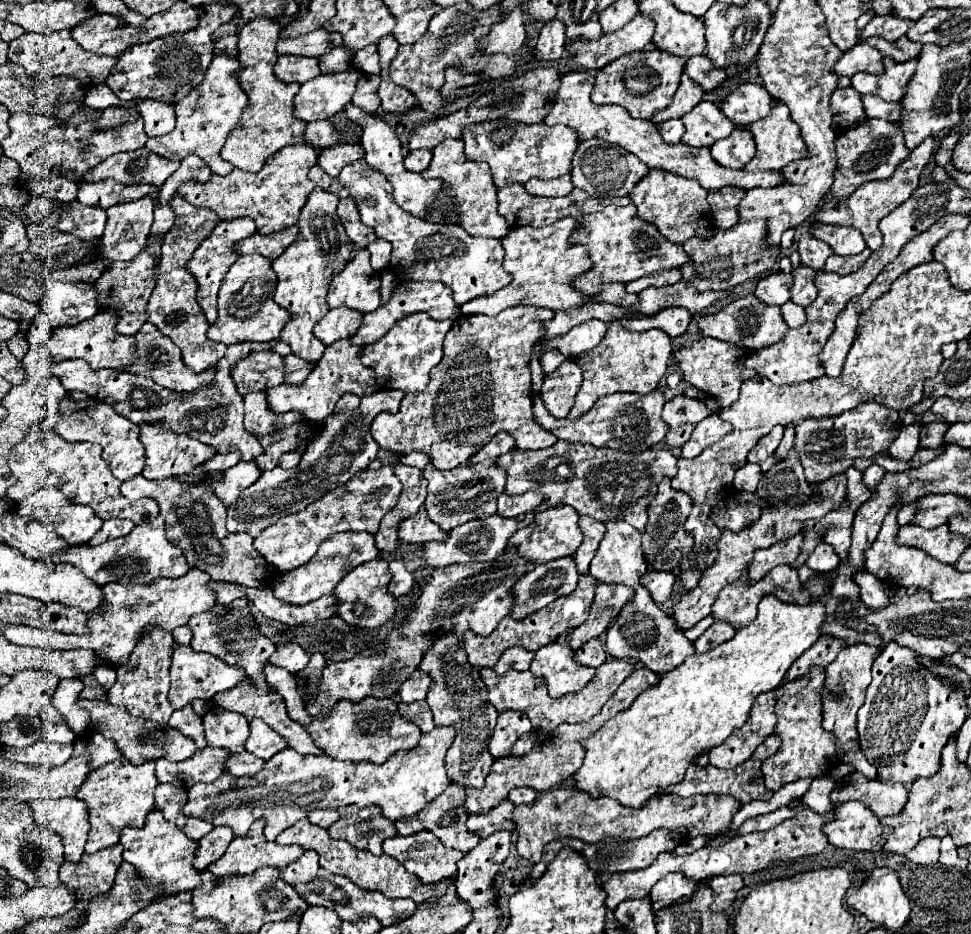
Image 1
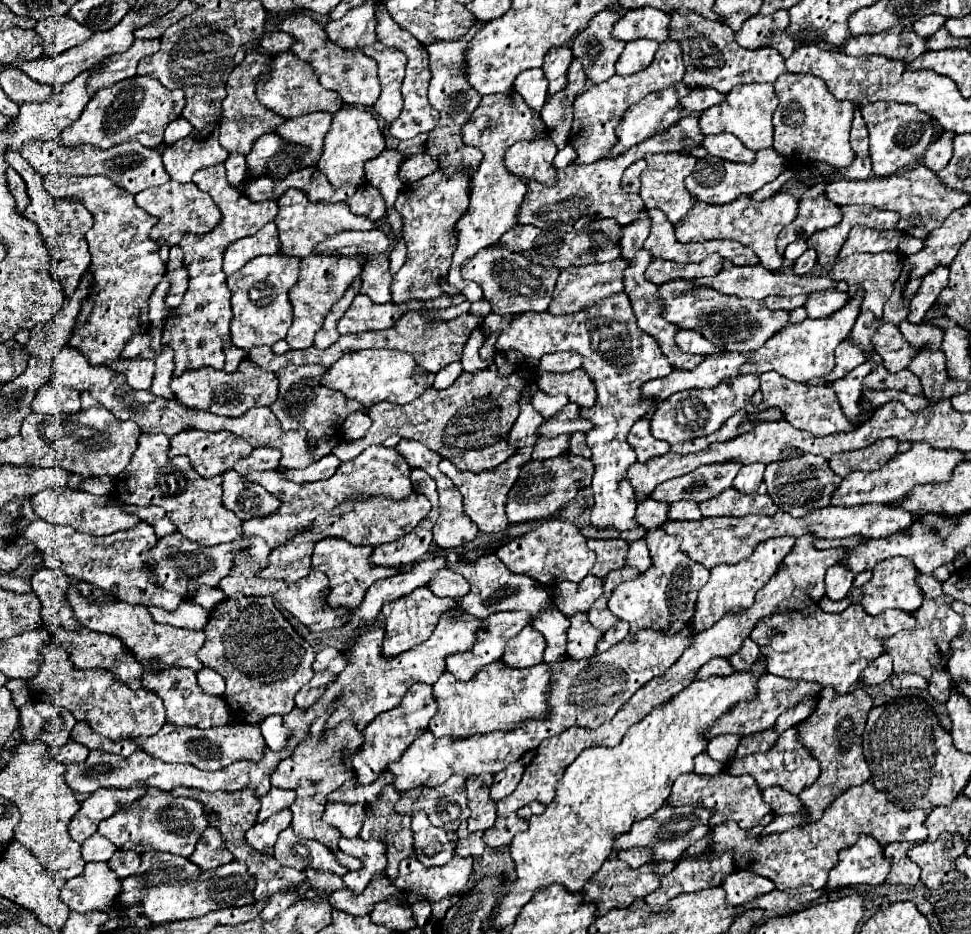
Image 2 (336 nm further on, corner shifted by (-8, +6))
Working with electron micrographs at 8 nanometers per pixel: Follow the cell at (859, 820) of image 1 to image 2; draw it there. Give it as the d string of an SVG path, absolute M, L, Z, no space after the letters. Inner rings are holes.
M861 835L859 841L843 849L839 863L829 871L827 889L843 889L849 885L881 885L891 869L891 861L883 855L881 845L873 837Z

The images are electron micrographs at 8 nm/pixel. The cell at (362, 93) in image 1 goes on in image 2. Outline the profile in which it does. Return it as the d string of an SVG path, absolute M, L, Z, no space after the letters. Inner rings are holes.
M381 43L369 45L363 49L365 55L373 57L379 67L379 81L381 81L381 95L375 101L373 109L383 117L387 123L393 123L403 109L403 97L401 97L401 81L405 77L405 65L407 57L393 49L385 47Z

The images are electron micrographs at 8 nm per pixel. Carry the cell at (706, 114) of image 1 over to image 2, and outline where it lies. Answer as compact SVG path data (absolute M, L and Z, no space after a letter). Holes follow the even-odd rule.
M707 135L705 149L709 155L715 155L733 163L753 163L755 151L747 149L735 135Z

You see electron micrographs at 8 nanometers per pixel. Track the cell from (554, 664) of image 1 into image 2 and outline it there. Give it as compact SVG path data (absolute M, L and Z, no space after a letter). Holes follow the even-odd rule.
M575 613L569 617L571 625L567 629L567 649L571 659L585 659L595 655L595 645L601 639L601 631L597 631L591 623L587 613Z

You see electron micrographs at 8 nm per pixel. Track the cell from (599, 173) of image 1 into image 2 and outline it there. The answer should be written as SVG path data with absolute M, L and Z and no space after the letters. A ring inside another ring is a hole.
M643 159L635 161L633 165L627 167L625 175L623 175L623 181L621 181L621 187L627 191L627 193L639 193L641 189L641 183L639 183L639 175L645 171L647 163Z

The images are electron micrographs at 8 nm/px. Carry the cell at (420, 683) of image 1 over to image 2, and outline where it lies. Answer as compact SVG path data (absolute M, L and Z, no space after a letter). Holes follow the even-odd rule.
M493 613L489 615L477 631L477 641L469 651L451 653L447 657L447 671L453 673L459 681L469 681L475 673L491 661L503 657L505 645L513 639L523 627L533 621L527 613Z

